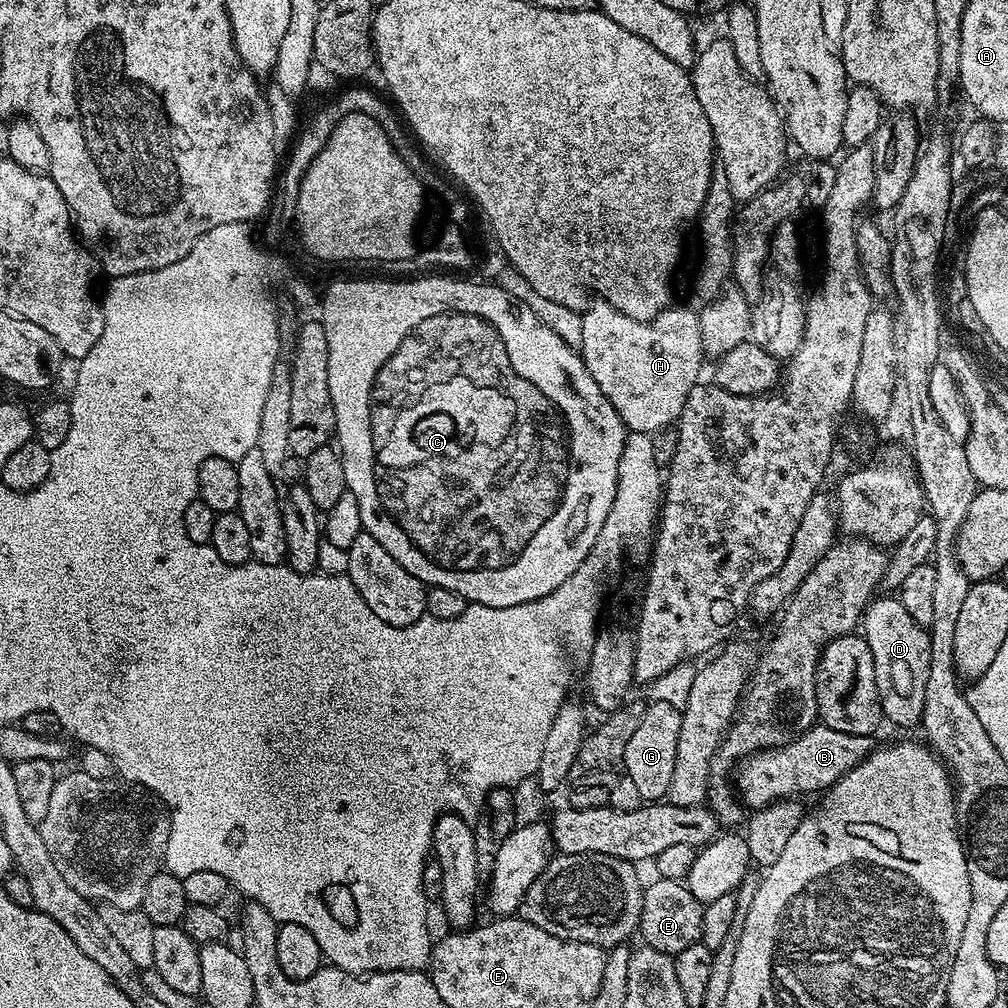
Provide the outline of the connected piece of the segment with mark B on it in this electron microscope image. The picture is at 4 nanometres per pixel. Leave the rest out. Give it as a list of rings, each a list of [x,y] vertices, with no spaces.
[[[817,723],[784,744],[764,748],[741,759],[734,772],[735,791],[739,799],[752,810],[765,808],[781,798],[803,797],[803,792],[823,793],[874,751],[872,742],[872,736],[842,734]]]

